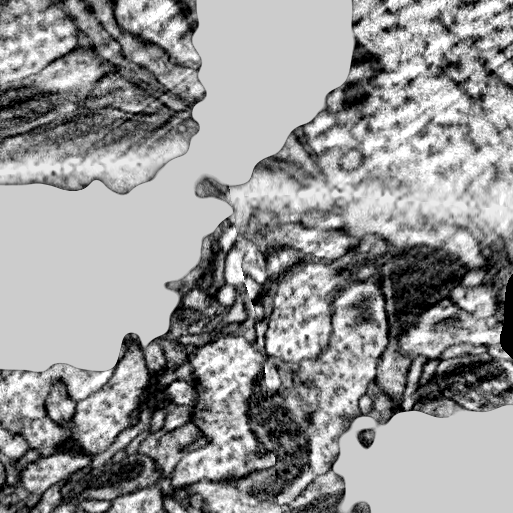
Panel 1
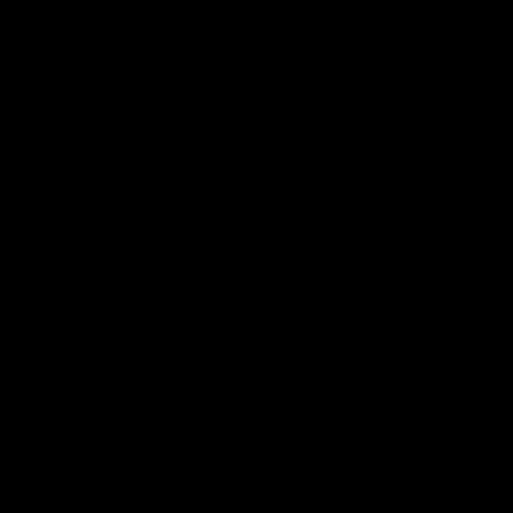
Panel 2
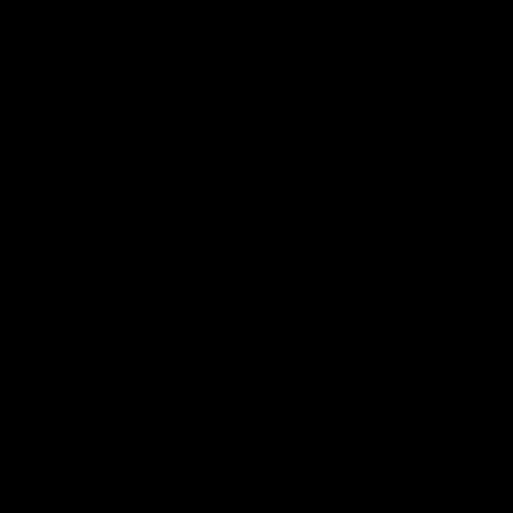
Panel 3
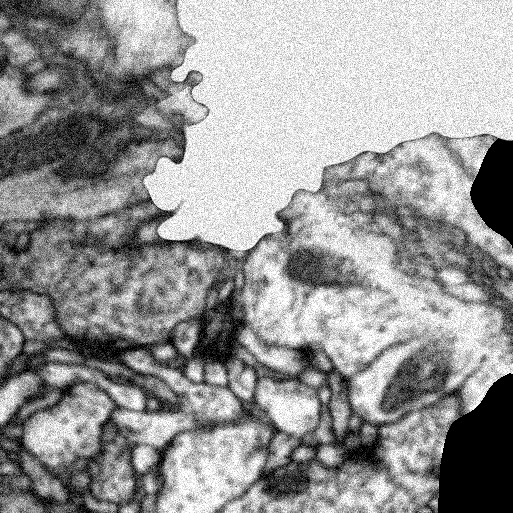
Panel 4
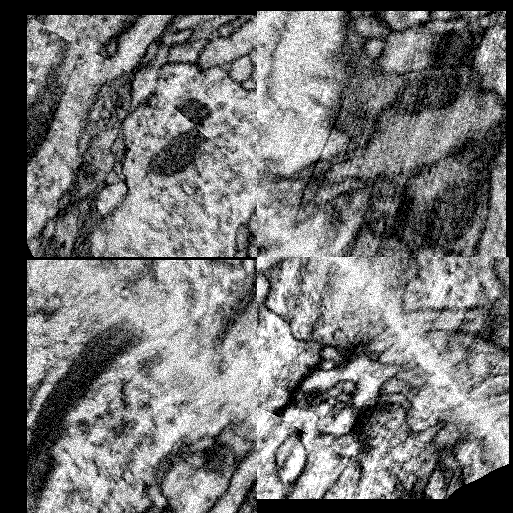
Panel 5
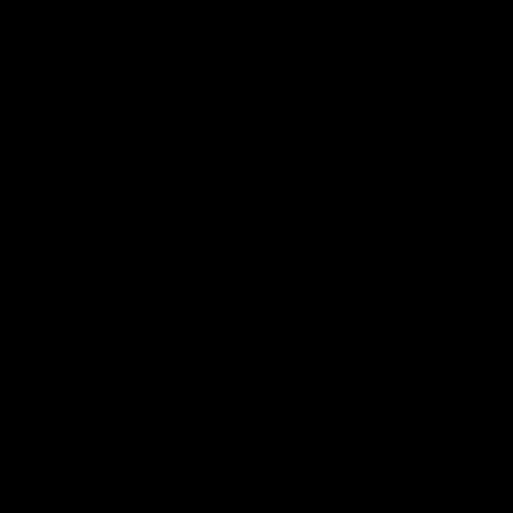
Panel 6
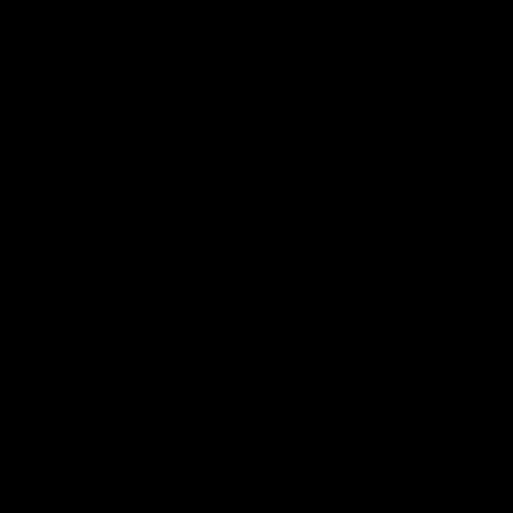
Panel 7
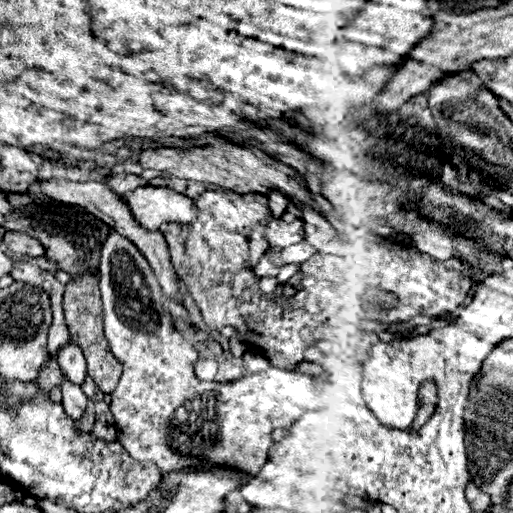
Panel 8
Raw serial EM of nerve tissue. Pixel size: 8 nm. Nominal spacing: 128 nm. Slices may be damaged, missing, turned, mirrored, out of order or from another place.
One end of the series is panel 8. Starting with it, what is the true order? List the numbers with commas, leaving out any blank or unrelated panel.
8, 1, 4, 5

